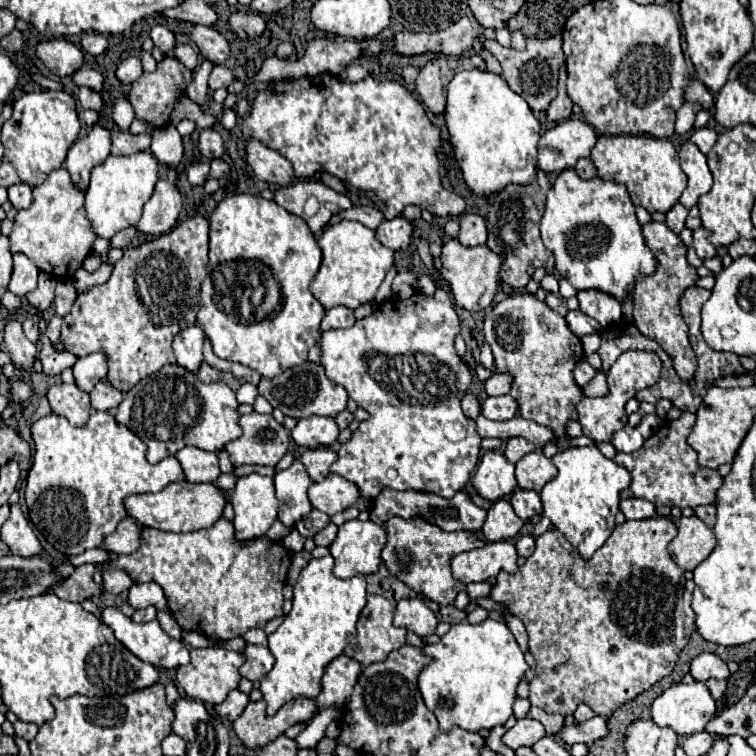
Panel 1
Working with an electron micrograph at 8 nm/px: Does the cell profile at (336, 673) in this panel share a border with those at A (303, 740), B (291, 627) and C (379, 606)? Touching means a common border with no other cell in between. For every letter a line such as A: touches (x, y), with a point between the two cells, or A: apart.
A: touches (329, 707)
B: touches (323, 673)
C: touches (357, 661)

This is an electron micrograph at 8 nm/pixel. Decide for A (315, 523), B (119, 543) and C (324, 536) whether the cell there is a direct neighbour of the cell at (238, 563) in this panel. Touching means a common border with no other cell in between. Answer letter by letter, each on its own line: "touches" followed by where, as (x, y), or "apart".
A: apart
B: touches (139, 545)
C: apart

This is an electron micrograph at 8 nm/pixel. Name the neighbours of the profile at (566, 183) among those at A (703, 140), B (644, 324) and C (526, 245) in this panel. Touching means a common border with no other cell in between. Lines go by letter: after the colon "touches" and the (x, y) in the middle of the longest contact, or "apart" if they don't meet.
A: apart
B: touches (654, 257)
C: touches (539, 229)

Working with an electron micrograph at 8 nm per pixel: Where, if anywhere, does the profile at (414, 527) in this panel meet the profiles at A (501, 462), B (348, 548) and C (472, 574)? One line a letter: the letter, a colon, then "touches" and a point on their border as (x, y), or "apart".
A: apart
B: touches (384, 544)
C: touches (460, 553)

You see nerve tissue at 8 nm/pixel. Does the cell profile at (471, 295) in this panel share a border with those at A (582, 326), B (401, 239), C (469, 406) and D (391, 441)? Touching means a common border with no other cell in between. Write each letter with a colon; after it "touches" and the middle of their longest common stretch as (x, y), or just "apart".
A: apart
B: apart
C: apart
D: touches (450, 296)

